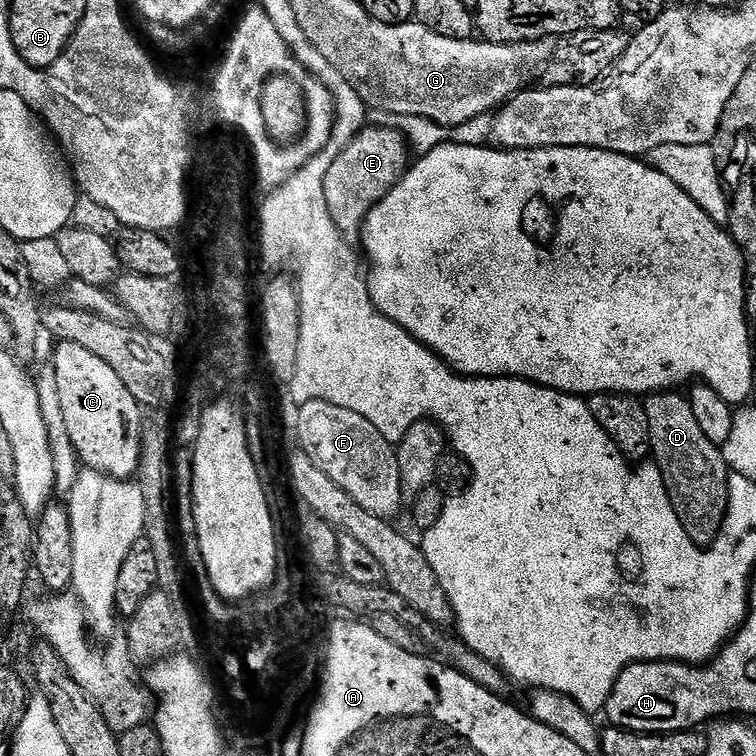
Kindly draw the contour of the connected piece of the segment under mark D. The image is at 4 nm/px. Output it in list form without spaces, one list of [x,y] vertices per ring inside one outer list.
[[[674,390],[652,393],[643,401],[650,427],[651,457],[666,482],[670,502],[686,534],[701,546],[713,544],[724,525],[728,509],[730,469],[723,449],[711,442],[695,421],[687,397]]]

